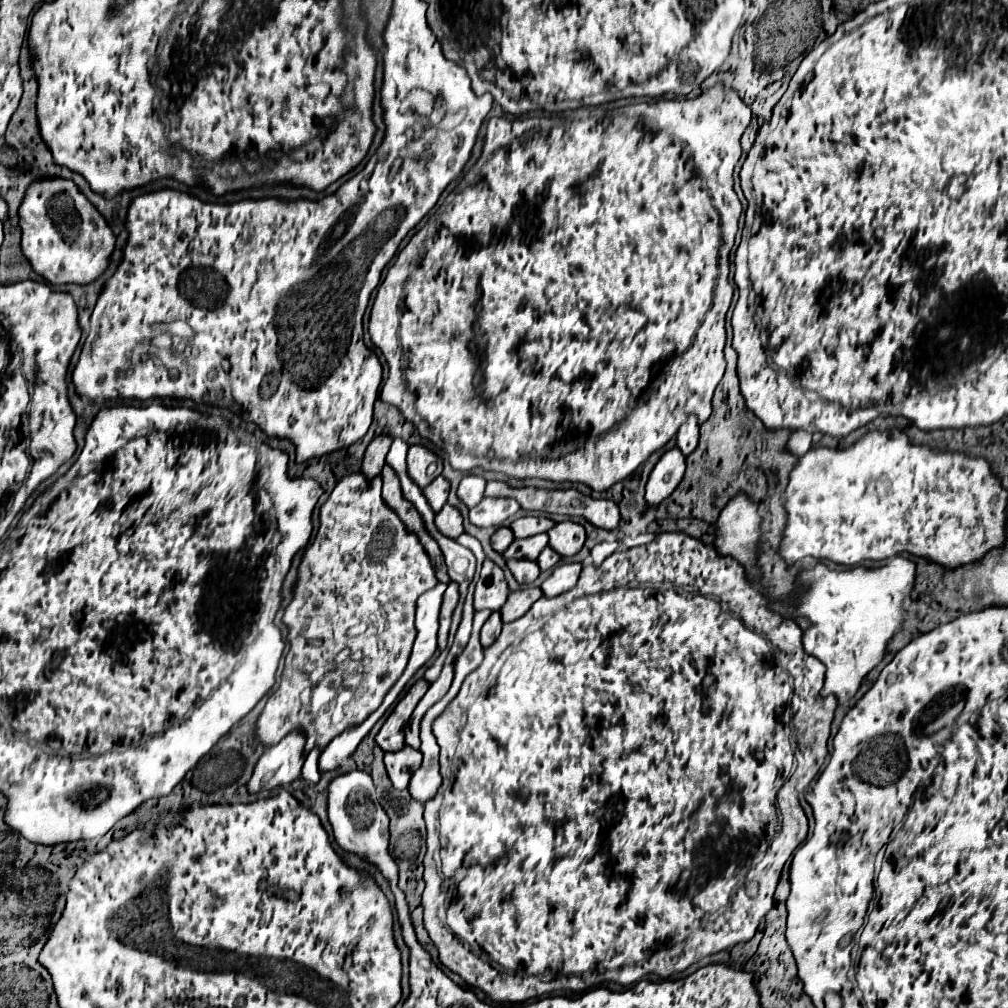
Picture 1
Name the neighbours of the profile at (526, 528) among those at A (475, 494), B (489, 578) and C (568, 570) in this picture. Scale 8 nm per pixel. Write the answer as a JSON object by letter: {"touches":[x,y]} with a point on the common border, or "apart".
{"A":"apart","B":"apart","C":"apart"}

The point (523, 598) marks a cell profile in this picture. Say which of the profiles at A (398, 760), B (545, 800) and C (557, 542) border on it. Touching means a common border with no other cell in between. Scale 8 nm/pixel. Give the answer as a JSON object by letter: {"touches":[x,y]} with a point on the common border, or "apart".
{"A":"apart","B":{"touches":[525,613]},"C":"apart"}

